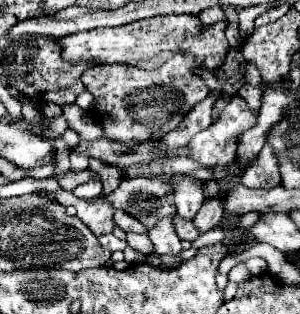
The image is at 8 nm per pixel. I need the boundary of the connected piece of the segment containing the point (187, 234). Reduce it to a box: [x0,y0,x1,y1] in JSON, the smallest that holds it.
[173,215,199,241]

